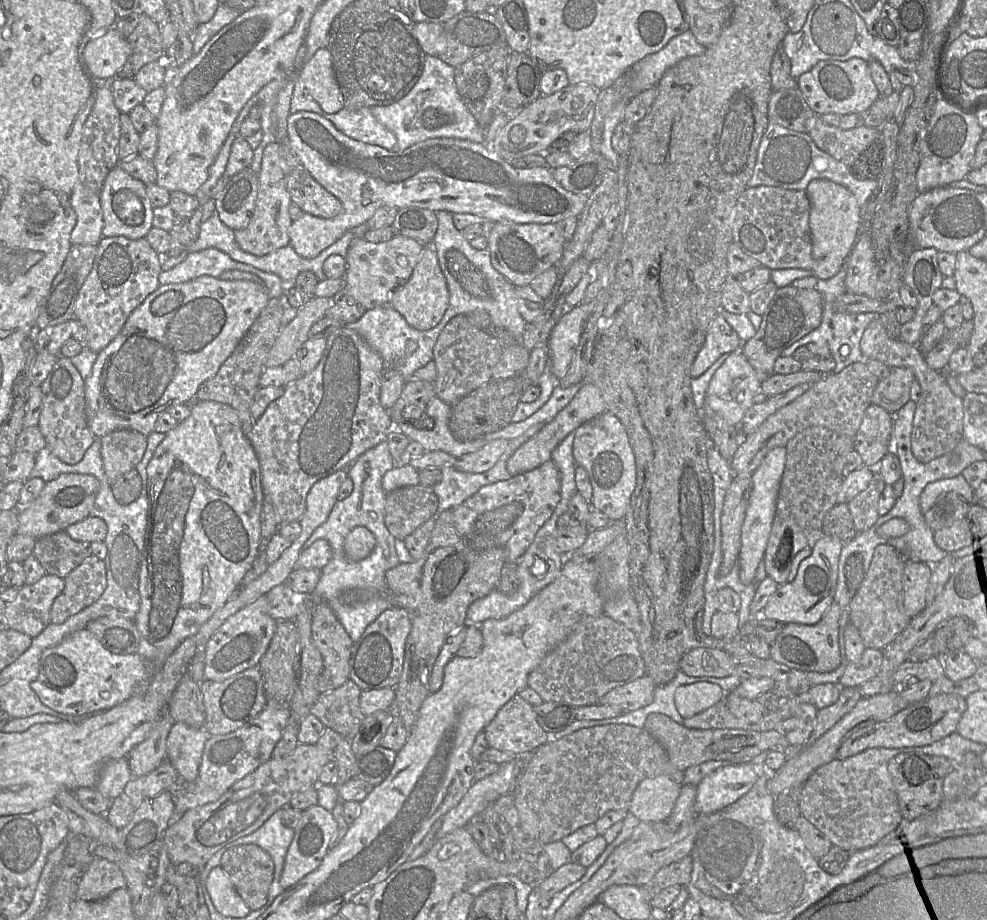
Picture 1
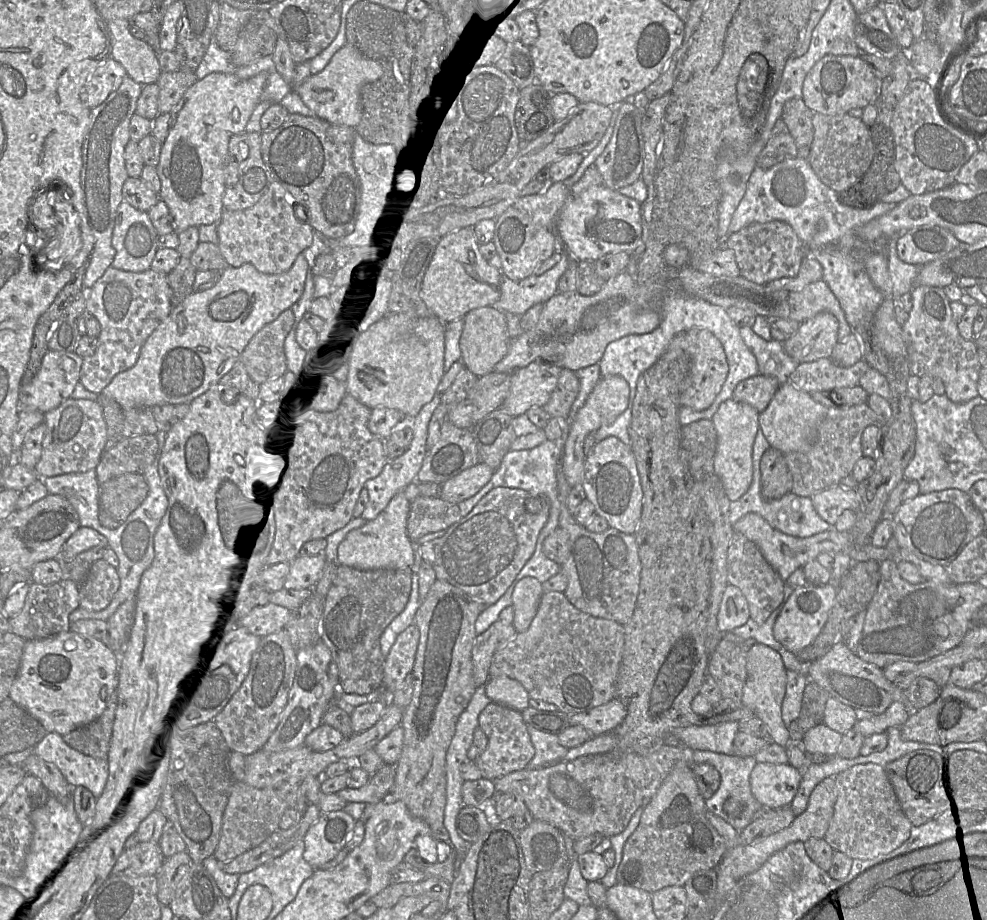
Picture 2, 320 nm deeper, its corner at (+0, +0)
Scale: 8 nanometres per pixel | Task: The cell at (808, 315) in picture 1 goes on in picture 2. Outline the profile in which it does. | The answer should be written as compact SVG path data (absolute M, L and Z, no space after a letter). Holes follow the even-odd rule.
M758 374L739 382L732 398L751 405L760 414L767 408L779 387L776 378Z

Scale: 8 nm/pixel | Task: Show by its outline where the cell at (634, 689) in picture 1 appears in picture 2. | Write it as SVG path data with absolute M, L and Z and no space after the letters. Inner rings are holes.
M613 698L609 702L591 708L586 712L570 714L568 726L583 726L592 735L600 735L613 732L625 716L625 705L618 698Z

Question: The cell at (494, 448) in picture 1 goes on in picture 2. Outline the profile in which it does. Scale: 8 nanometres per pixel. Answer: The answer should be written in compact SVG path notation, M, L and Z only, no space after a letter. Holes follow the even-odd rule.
M479 462L444 482L439 497L458 505L477 494L491 480L494 472L488 465Z

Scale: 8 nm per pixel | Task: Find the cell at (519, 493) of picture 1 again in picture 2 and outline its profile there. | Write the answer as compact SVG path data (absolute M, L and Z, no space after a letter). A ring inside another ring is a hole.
M509 487L494 488L475 505L473 510L468 515L462 517L459 521L452 524L446 530L446 533L442 537L431 540L425 544L420 544L419 554L424 562L427 562L429 565L432 566L432 568L436 573L437 579L445 580L451 583L455 587L469 594L474 599L482 601L488 606L490 606L496 603L505 594L507 589L515 580L518 573L522 570L527 561L532 557L536 548L536 542L539 537L539 534L548 520L549 510L550 510L549 502L547 498L542 495L532 495L529 492L519 488L509 488Z

